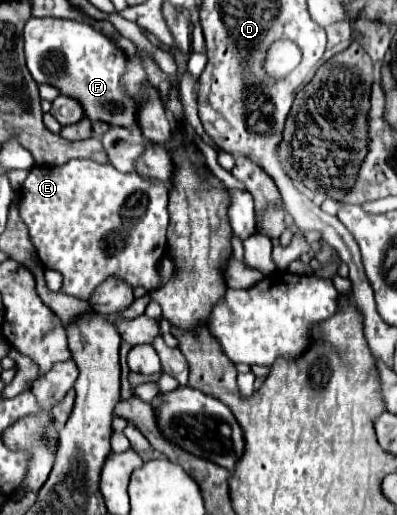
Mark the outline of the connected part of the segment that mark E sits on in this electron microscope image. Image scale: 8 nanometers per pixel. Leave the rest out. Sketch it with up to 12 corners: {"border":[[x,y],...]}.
{"border":[[112,164],[34,166],[20,218],[64,294],[162,286],[168,194]]}

